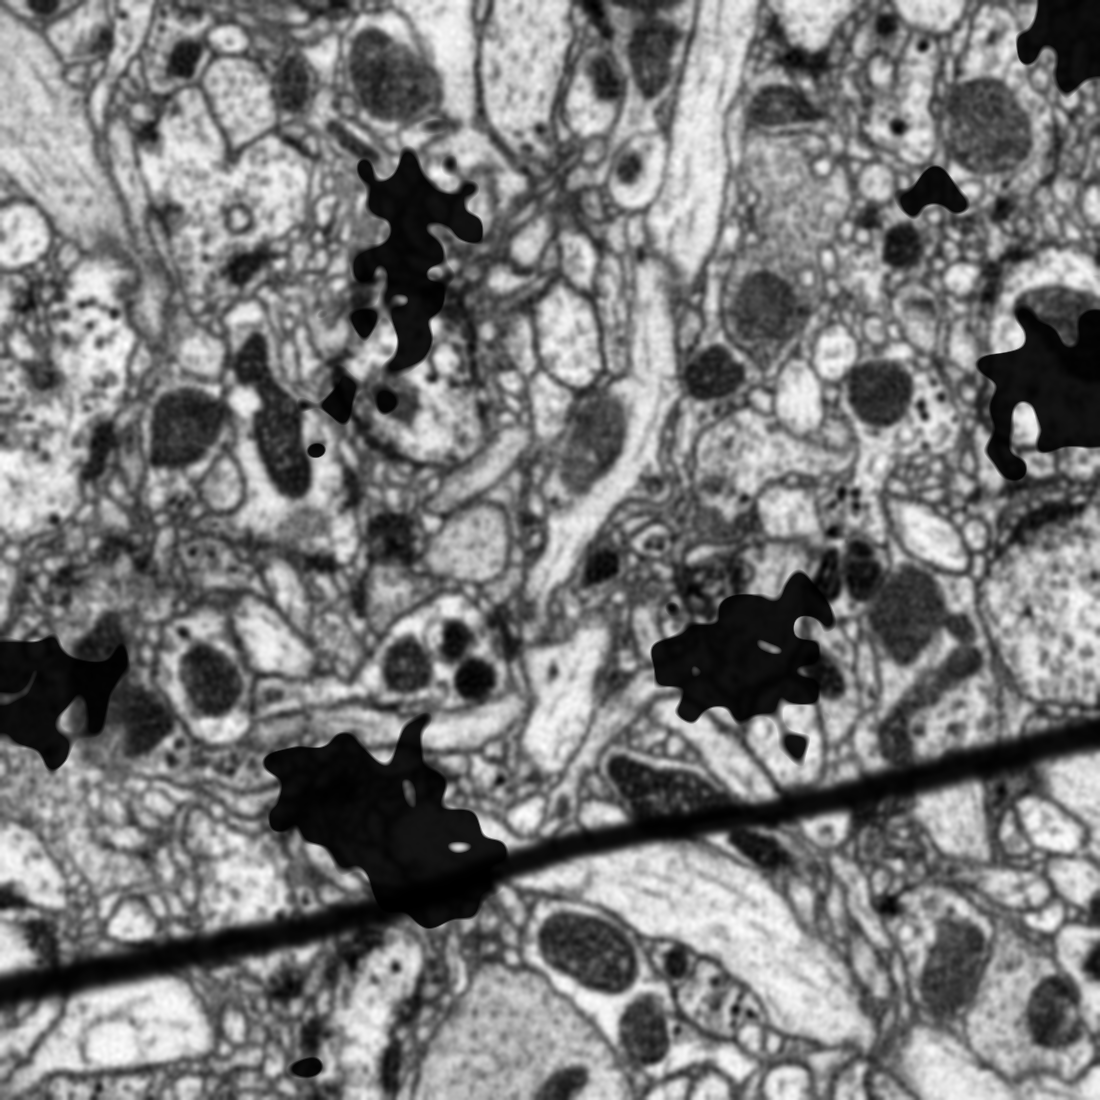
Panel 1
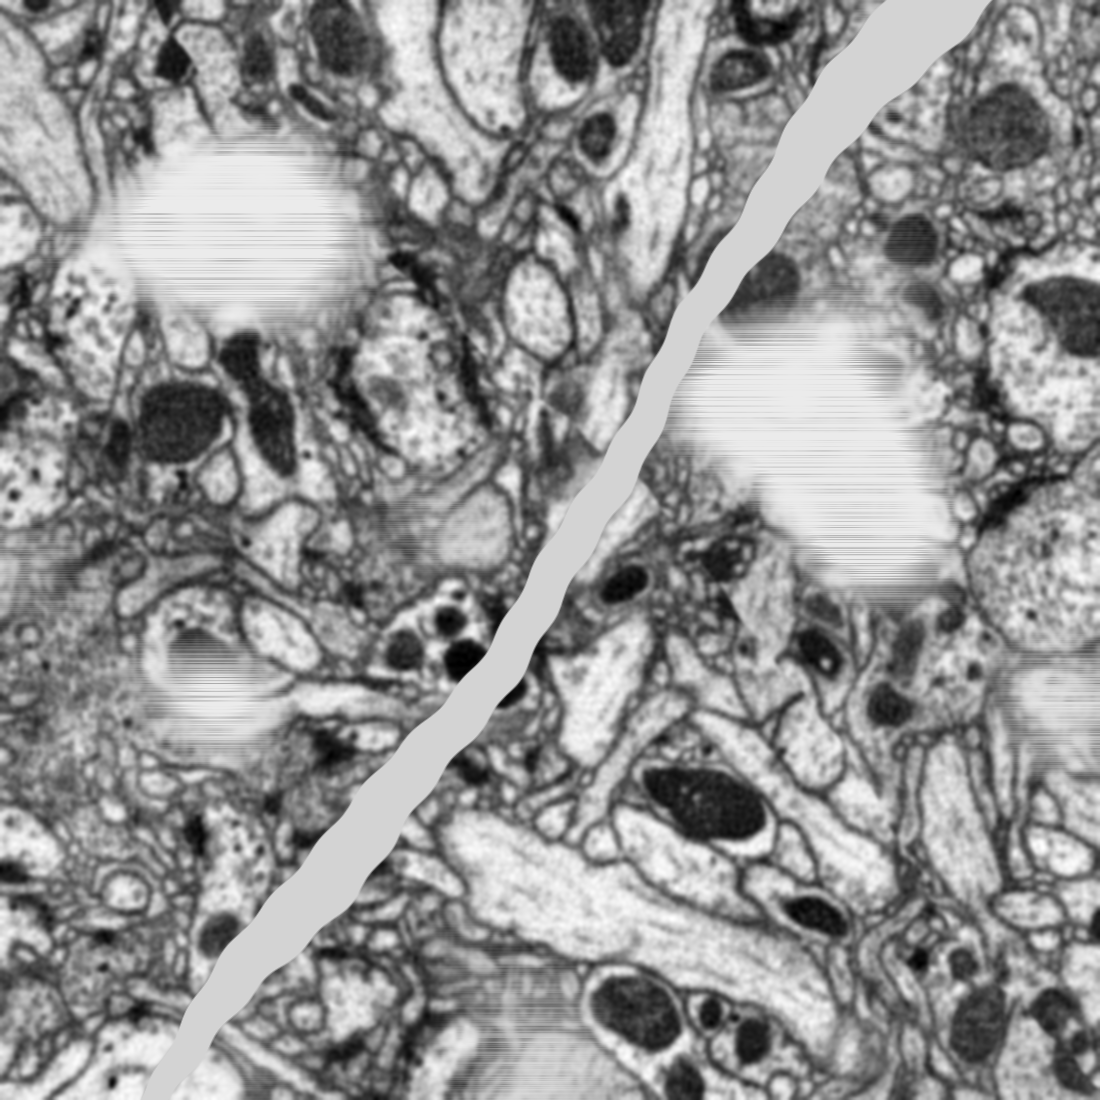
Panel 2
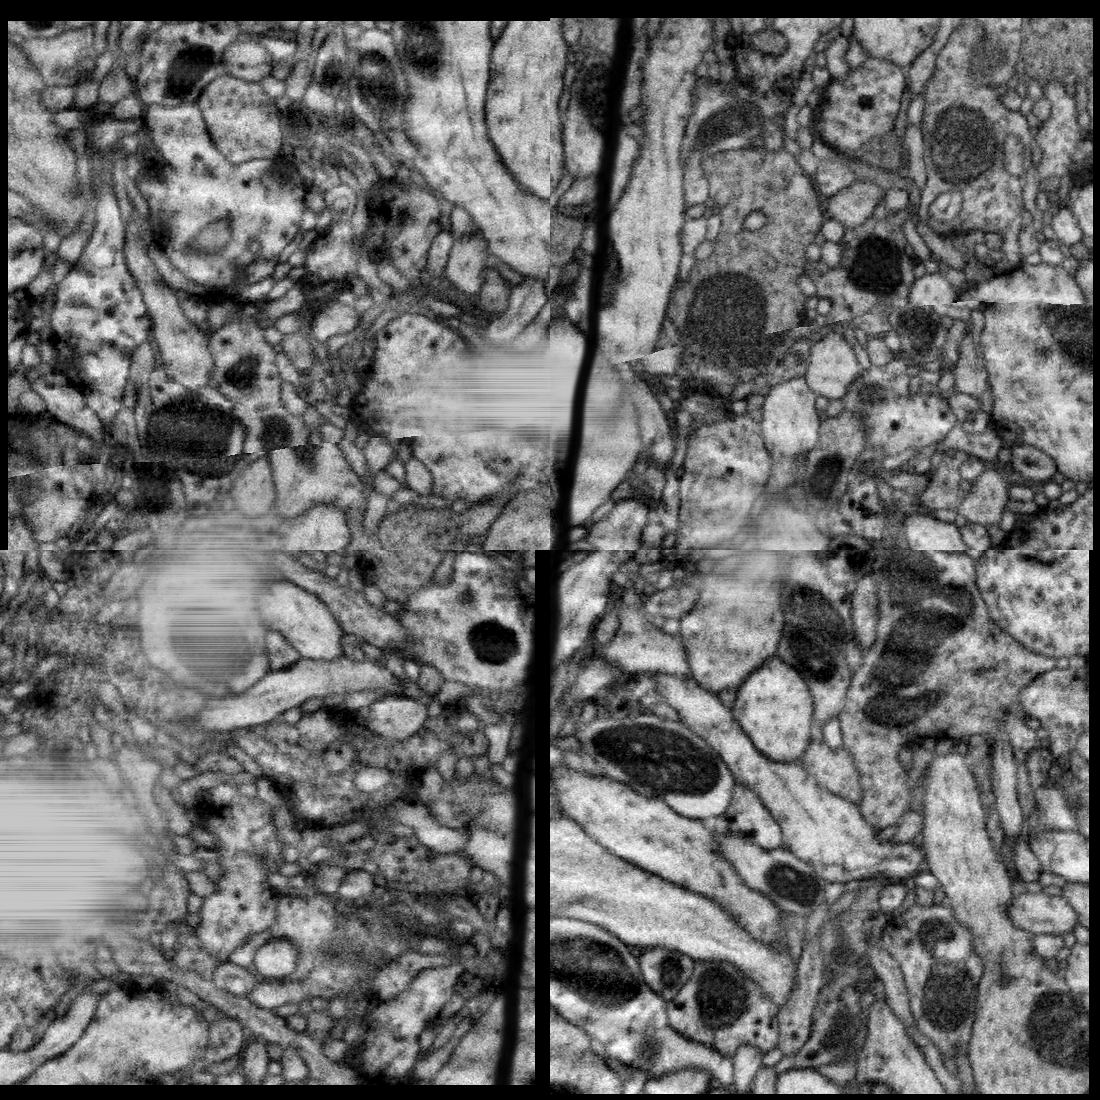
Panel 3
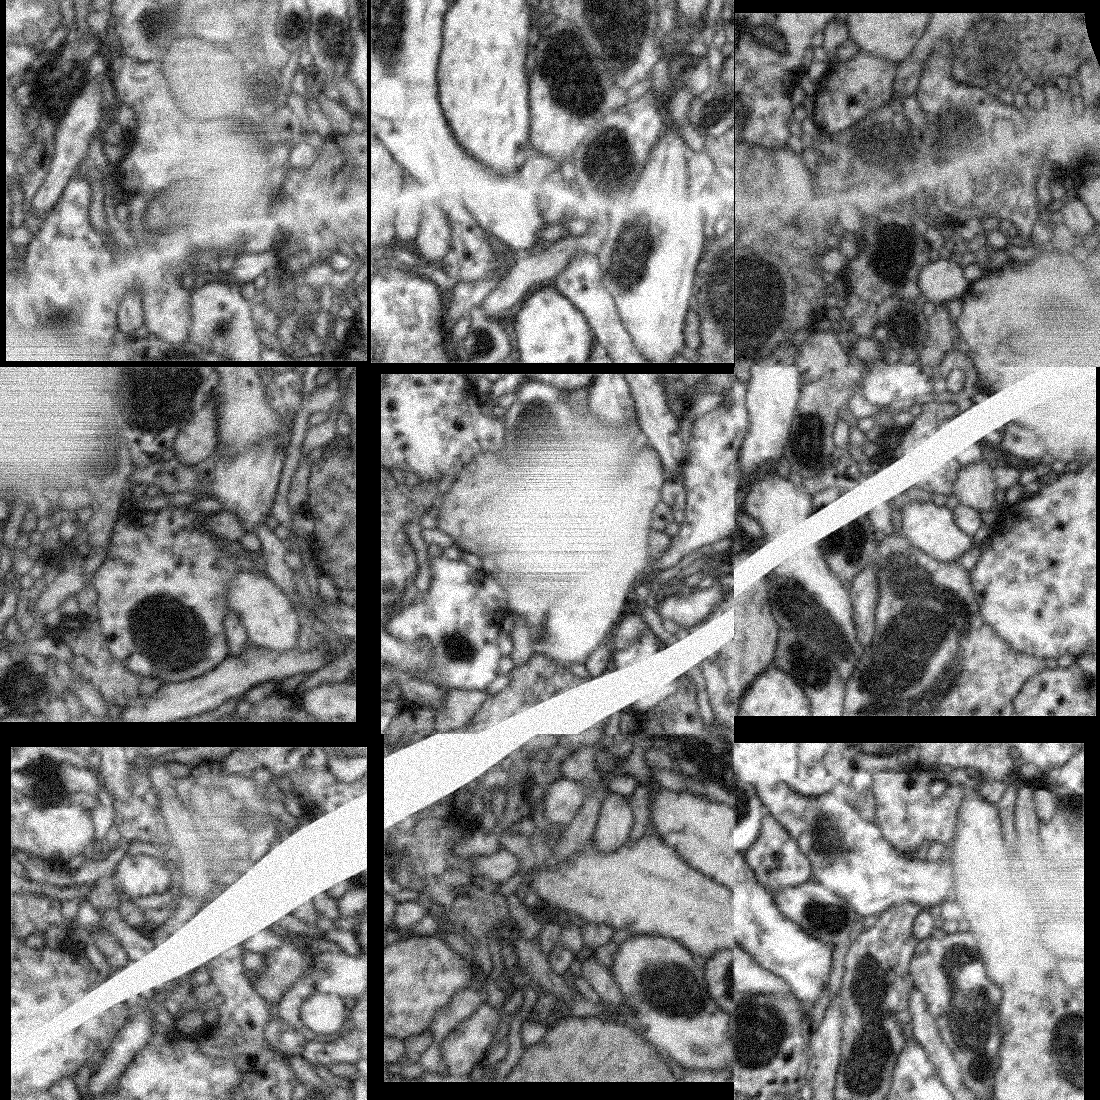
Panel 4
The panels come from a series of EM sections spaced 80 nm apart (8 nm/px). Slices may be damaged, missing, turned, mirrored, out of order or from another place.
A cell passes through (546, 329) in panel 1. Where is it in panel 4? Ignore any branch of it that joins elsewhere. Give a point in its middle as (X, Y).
(555, 338)

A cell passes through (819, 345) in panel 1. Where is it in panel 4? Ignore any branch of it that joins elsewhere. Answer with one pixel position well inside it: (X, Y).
(821, 362)

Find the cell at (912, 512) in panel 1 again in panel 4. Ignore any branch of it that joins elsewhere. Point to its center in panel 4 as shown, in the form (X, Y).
(930, 526)

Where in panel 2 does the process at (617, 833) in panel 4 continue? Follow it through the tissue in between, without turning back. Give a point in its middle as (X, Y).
(695, 871)

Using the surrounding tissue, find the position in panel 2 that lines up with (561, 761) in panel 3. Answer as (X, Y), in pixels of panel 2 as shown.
(624, 806)

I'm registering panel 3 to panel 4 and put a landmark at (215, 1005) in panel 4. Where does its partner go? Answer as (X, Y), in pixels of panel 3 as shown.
(168, 959)

